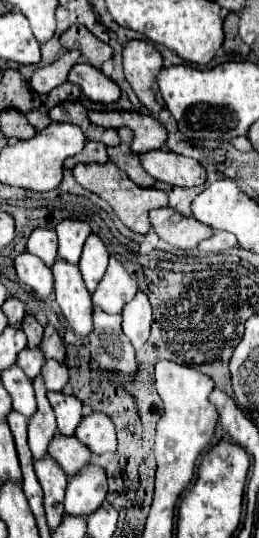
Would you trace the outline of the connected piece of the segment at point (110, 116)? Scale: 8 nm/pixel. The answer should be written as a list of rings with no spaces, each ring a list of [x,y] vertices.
[[[88,111],[88,119],[94,125],[100,127],[110,127],[98,121],[122,121],[114,125],[112,129],[128,127],[134,131],[134,141],[132,141],[132,151],[136,155],[160,149],[166,141],[166,129],[152,117],[152,115],[140,115],[134,111]]]

